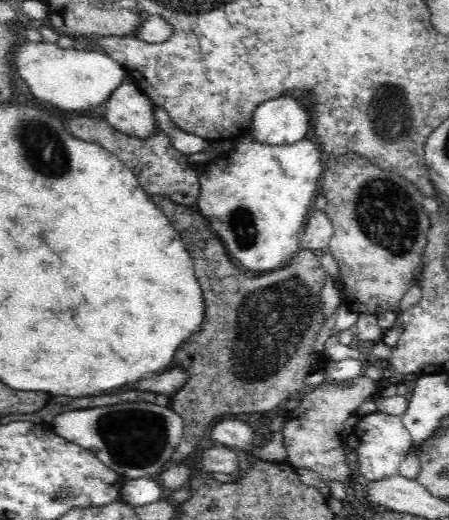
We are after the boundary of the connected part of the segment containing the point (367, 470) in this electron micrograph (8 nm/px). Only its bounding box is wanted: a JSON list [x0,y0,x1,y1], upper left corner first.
[353,411,412,481]

